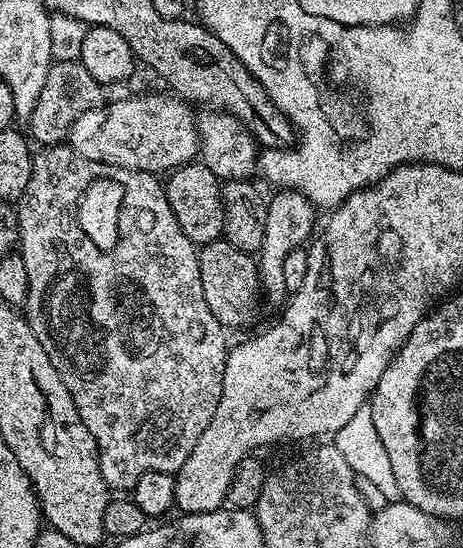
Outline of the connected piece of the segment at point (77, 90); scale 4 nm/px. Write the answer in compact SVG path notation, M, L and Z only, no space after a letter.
M78 60L53 61L46 84L38 96L38 104L30 117L33 134L31 137L36 137L41 147L63 143L78 116L109 101L110 94L104 90L107 90L105 83L94 80L94 76L90 76L88 69Z

